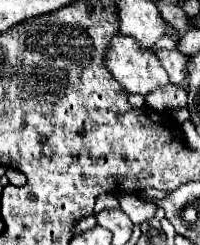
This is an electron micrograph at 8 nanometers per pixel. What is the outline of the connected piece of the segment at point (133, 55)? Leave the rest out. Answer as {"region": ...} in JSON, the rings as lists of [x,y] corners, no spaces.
{"region":[[[116,35],[106,53],[106,65],[114,79],[128,91],[128,95],[146,97],[154,89],[170,83],[162,65],[148,49],[138,49],[136,41],[126,35]]]}

